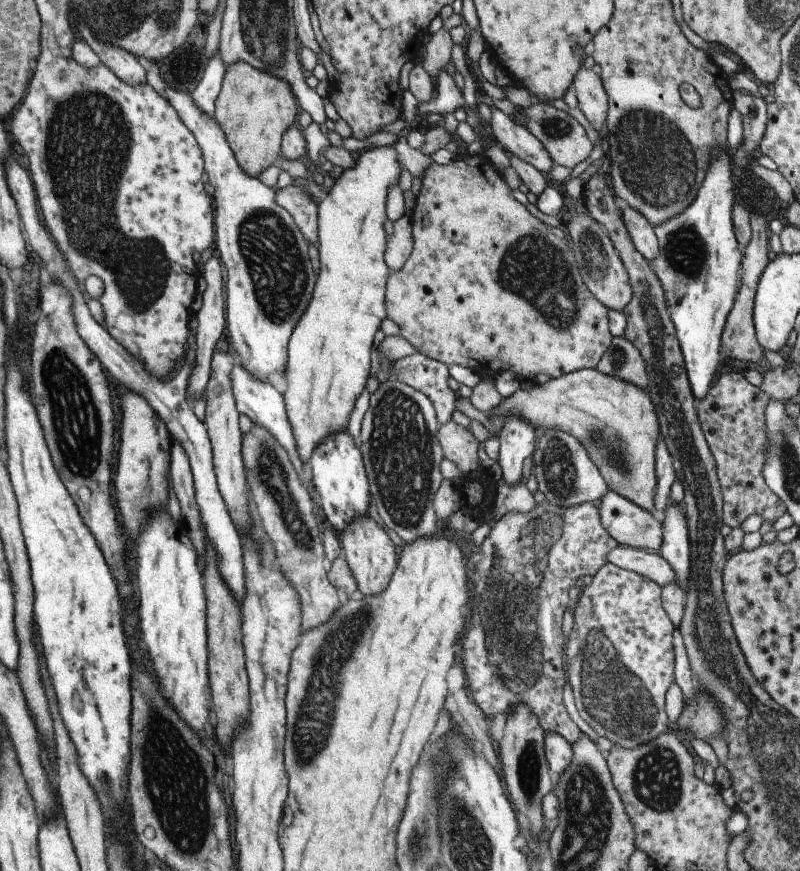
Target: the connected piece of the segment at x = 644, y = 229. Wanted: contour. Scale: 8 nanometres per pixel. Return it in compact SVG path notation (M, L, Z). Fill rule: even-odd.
M621 204L620 212L624 226L630 233L630 240L634 243L636 250L647 260L652 261L659 253L659 242L654 227L648 219L640 212L636 212L629 205Z

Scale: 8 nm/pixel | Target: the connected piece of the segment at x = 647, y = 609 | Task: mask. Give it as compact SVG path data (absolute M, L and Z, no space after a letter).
M606 563L592 577L592 582L586 586L585 590L581 591L579 601L574 605L573 619L574 626L569 635L567 646L565 647L565 667L567 681L573 688L576 708L582 719L597 733L599 736L608 738L613 744L622 746L626 750L634 750L642 744L653 741L660 734L666 733L670 728L670 720L666 716L666 708L664 707L666 692L672 686L674 681L674 646L672 645L672 634L675 626L672 624L668 614L662 606L662 587L656 582L652 582L649 578L640 576L638 572L632 570L624 570L612 563Z

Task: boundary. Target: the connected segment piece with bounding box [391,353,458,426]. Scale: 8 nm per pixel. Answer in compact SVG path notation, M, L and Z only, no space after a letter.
M416 353L396 360L392 364L391 374L396 380L419 390L430 399L440 426L452 420L458 394L448 385L450 374L447 365Z

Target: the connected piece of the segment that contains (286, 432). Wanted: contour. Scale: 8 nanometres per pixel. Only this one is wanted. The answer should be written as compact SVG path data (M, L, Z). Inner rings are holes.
M235 363L234 366L232 366L230 380L232 380L232 394L234 394L238 412L246 414L246 416L253 421L253 424L264 426L264 428L274 436L274 440L288 452L294 470L296 470L303 481L305 481L305 483L310 481L308 469L304 466L304 462L300 460L298 450L296 450L296 440L294 440L294 434L292 434L292 426L290 426L290 422L288 422L283 394L278 392L270 383L262 382L262 380L258 380L258 378L254 378L252 374L249 374L248 370L242 368L242 364Z

